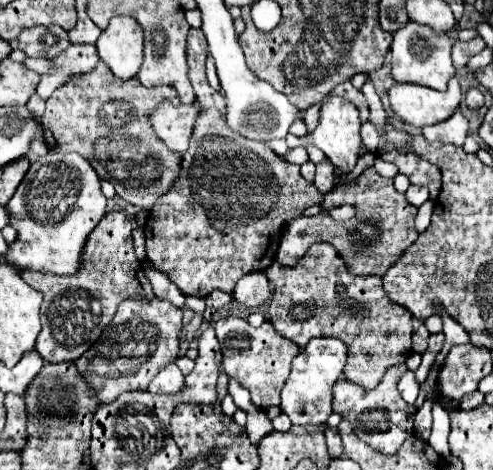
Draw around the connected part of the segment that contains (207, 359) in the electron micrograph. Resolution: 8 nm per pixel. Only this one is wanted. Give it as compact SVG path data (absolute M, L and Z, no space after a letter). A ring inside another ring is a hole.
M209 327L198 339L198 357L195 359L193 371L184 377L183 389L171 395L171 401L175 405L183 401L213 405L217 363L221 363L221 349L215 337L215 330Z

